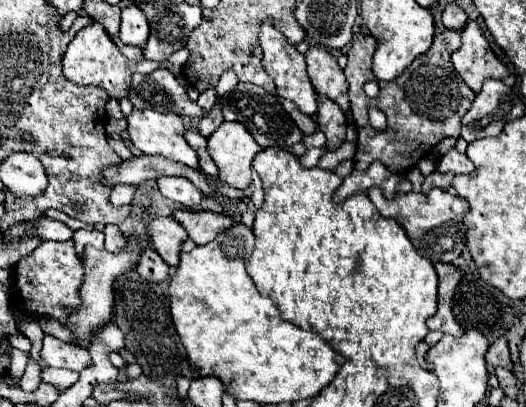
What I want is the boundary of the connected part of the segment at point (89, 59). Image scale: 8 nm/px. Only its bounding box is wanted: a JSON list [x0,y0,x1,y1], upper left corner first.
[62,22,163,98]

